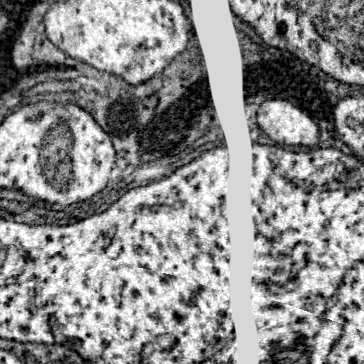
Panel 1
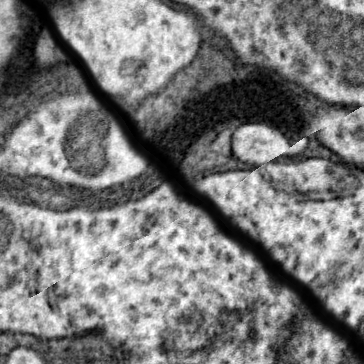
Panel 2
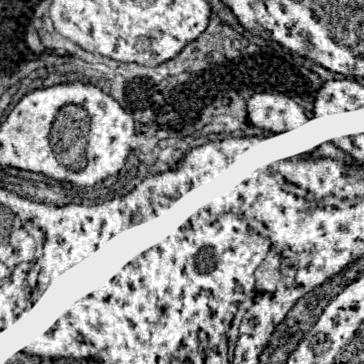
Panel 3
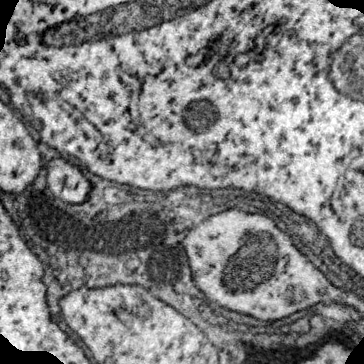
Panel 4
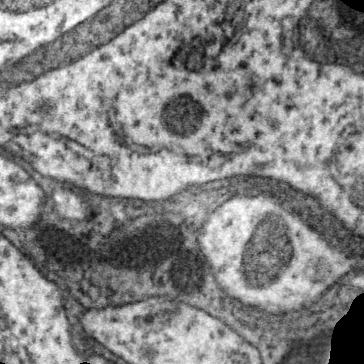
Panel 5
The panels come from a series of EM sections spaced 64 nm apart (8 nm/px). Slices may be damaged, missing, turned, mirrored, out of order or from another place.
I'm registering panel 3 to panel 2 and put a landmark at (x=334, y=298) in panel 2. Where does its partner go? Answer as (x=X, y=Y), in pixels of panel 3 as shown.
(x=345, y=294)

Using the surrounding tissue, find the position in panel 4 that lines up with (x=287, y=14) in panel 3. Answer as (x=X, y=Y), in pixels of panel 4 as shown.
(x=4, y=263)

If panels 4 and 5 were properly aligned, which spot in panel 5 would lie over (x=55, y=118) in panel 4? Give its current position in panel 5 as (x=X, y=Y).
(x=43, y=147)

